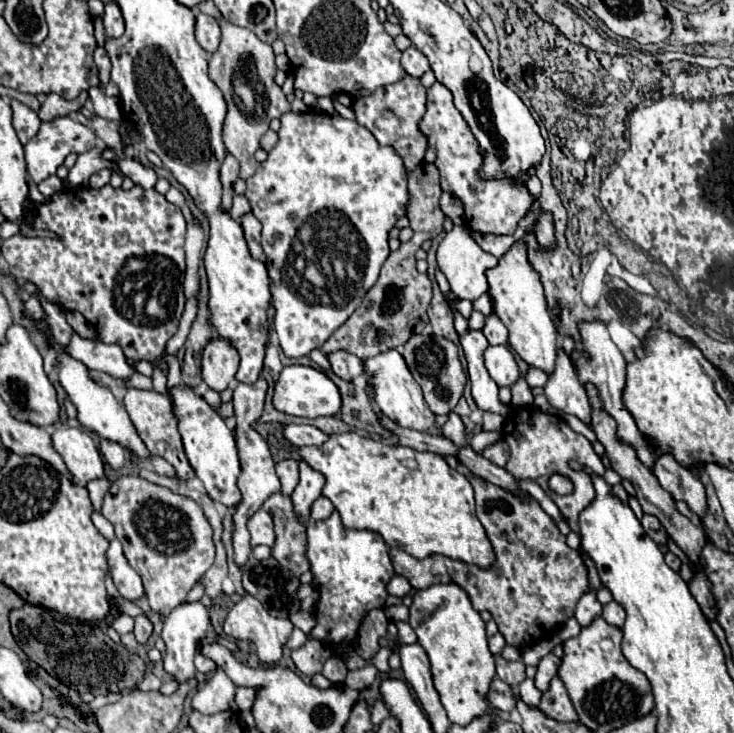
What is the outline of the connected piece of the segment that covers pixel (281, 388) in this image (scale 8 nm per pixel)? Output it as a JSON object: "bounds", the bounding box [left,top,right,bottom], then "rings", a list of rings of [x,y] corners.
{"bounds":[273,366,341,418],"rings":[[[285,366],[275,382],[273,392],[273,408],[291,416],[305,416],[305,418],[319,418],[319,416],[333,416],[339,412],[341,396],[337,386],[319,370],[311,366]]]}

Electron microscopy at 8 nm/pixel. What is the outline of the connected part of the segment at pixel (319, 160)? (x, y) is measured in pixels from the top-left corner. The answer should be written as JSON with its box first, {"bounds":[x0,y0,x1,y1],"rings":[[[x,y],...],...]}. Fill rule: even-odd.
{"bounds":[245,112,407,358],"rings":[[[289,112],[289,114],[283,114],[281,116],[281,130],[279,130],[279,142],[275,144],[275,148],[269,152],[267,160],[259,164],[257,172],[247,180],[247,190],[245,190],[245,198],[249,200],[251,204],[251,212],[253,216],[263,224],[263,238],[261,238],[261,244],[263,244],[263,250],[265,250],[265,256],[267,256],[267,266],[269,266],[269,278],[271,278],[271,304],[275,308],[275,318],[273,318],[273,328],[279,336],[279,344],[281,344],[281,350],[285,356],[289,358],[301,358],[301,356],[309,356],[315,348],[321,348],[329,336],[345,324],[345,320],[357,310],[357,306],[361,304],[363,296],[367,294],[367,290],[375,284],[377,276],[379,276],[379,270],[383,266],[383,262],[387,260],[387,256],[391,254],[389,250],[389,232],[391,228],[395,226],[395,222],[405,216],[405,208],[407,208],[407,178],[405,178],[405,170],[403,170],[403,162],[401,158],[393,152],[393,148],[389,146],[381,146],[375,136],[359,126],[357,122],[353,120],[345,120],[341,118],[339,114],[323,114],[323,112],[301,112],[301,114],[295,114],[295,112]],[[307,264],[313,266],[311,270],[315,280],[309,280],[307,278]]]}

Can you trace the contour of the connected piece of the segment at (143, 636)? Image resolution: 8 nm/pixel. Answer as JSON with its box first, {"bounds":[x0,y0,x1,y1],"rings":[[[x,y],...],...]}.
{"bounds":[133,614,153,644],"rings":[[[141,614],[141,616],[135,618],[135,630],[133,632],[135,632],[135,638],[137,638],[139,644],[147,644],[151,634],[153,634],[153,624],[149,622],[147,616]]]}

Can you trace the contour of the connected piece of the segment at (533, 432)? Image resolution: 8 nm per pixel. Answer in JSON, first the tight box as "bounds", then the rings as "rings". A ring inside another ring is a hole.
{"bounds":[501,406,605,534],"rings":[[[537,406],[513,408],[505,416],[505,426],[501,430],[501,436],[505,438],[505,442],[511,448],[511,458],[509,458],[507,466],[505,466],[505,470],[509,470],[517,480],[535,480],[553,498],[553,502],[559,506],[559,510],[561,510],[563,518],[567,520],[567,524],[571,526],[571,530],[575,534],[579,534],[577,518],[579,518],[581,510],[585,510],[585,506],[589,506],[589,502],[593,502],[593,498],[595,498],[593,476],[605,474],[603,462],[595,454],[591,442],[583,434],[573,432],[563,418],[559,418],[555,414],[547,414],[541,408],[537,408]],[[571,460],[577,460],[583,468],[581,470],[573,470],[569,466]],[[553,470],[561,470],[563,474],[567,474],[573,480],[573,484],[575,484],[575,492],[573,494],[559,496],[559,494],[549,492],[547,480],[549,480]]]}

